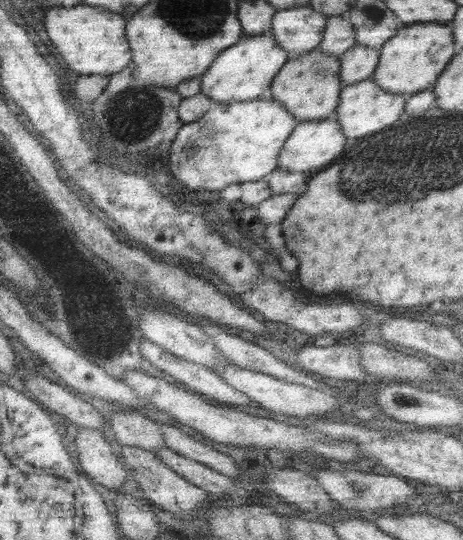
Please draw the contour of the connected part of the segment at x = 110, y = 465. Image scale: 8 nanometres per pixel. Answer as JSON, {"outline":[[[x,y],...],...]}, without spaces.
{"outline":[[[79,430],[74,443],[76,443],[76,451],[78,451],[80,469],[84,469],[84,473],[100,485],[114,489],[114,491],[120,489],[127,478],[126,466],[112,452],[110,441],[104,437],[101,431]]]}

